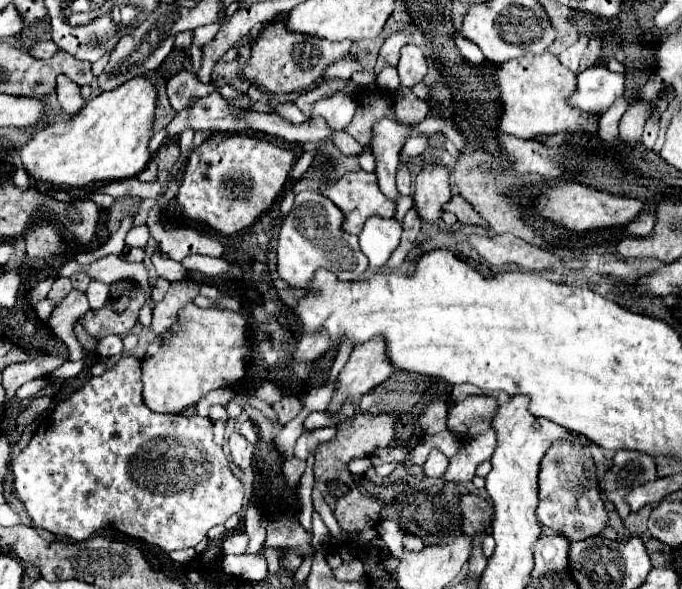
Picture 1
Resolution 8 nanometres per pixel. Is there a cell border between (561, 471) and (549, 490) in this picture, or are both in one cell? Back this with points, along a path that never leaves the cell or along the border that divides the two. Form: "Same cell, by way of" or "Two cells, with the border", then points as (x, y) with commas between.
Same cell, by way of (551, 476)

